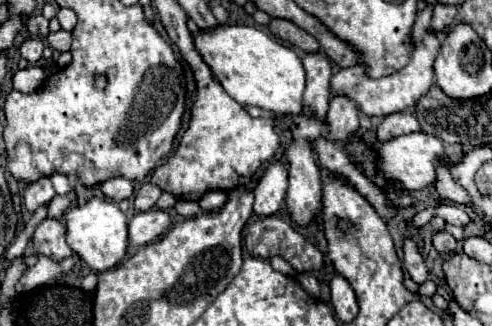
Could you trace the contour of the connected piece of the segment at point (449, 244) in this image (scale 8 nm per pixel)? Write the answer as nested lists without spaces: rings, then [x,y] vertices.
[[[440,230],[440,232],[434,234],[434,246],[436,246],[438,252],[454,252],[456,250],[456,240],[446,230]]]

